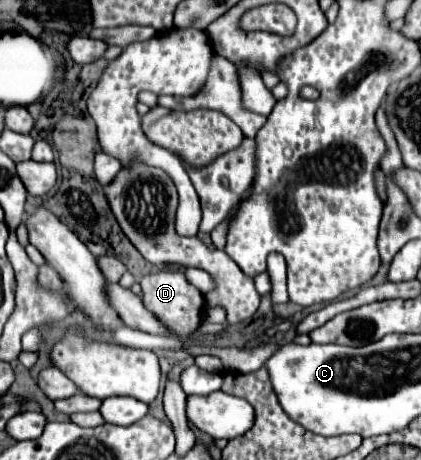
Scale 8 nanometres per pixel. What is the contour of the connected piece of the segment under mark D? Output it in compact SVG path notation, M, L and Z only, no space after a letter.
M161 269L157 273L145 275L141 279L141 299L149 311L165 325L175 331L175 335L191 335L203 319L203 293L195 289L187 279L183 271L169 271Z

